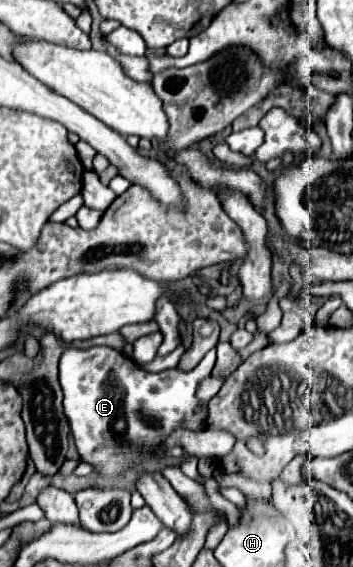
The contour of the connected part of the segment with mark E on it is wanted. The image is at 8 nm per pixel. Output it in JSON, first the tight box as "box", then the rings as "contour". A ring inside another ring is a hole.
{"box":[59,347,221,479],"contour":[[[111,347],[65,349],[59,361],[63,413],[67,415],[79,459],[91,463],[97,475],[113,479],[133,467],[171,459],[175,447],[163,449],[165,437],[177,429],[205,429],[205,405],[221,389],[221,379],[209,377],[213,365],[215,349],[207,351],[191,371],[167,369],[161,373],[145,371]]]}

